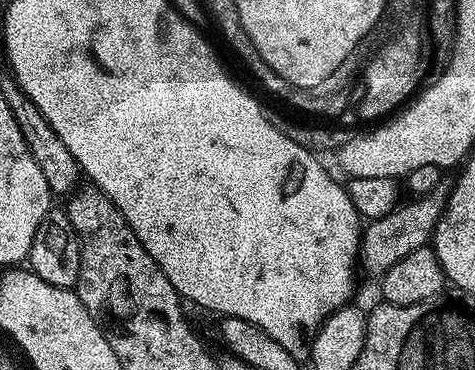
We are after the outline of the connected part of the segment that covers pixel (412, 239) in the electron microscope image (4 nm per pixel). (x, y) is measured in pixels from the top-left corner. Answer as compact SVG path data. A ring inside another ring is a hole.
M441 183L431 193L412 199L414 201L409 205L401 204L385 217L379 217L376 221L368 221L363 226L360 239L359 268L363 272L365 269L370 276L376 277L375 279L380 279L386 271L390 271L390 267L394 267L394 263L406 259L410 251L425 248L431 242L432 236L437 233L436 228L441 215L444 214L449 192L449 186Z

